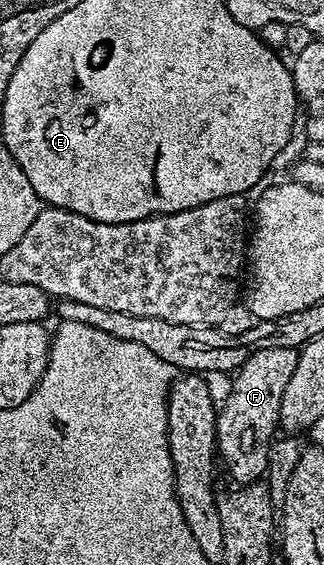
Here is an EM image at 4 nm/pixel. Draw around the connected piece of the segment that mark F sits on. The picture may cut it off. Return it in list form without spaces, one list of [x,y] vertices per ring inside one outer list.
[[[258,348],[234,373],[231,393],[215,418],[215,442],[218,459],[236,485],[254,484],[264,477],[269,446],[279,428],[281,398],[298,361],[298,351],[293,348]]]

